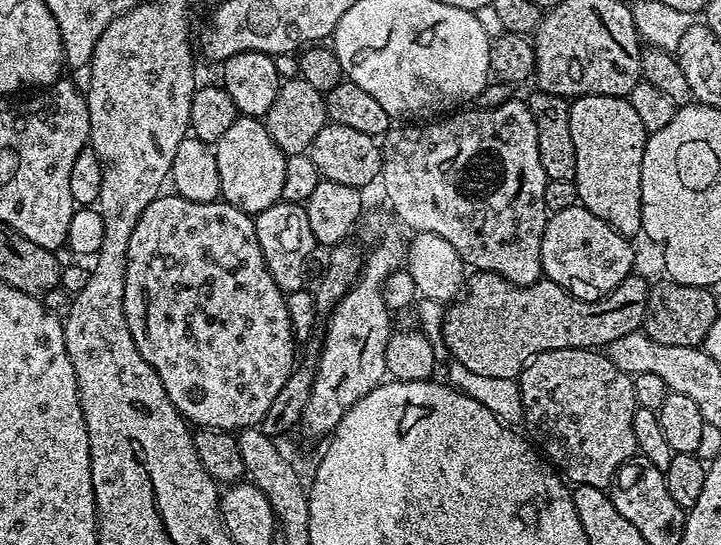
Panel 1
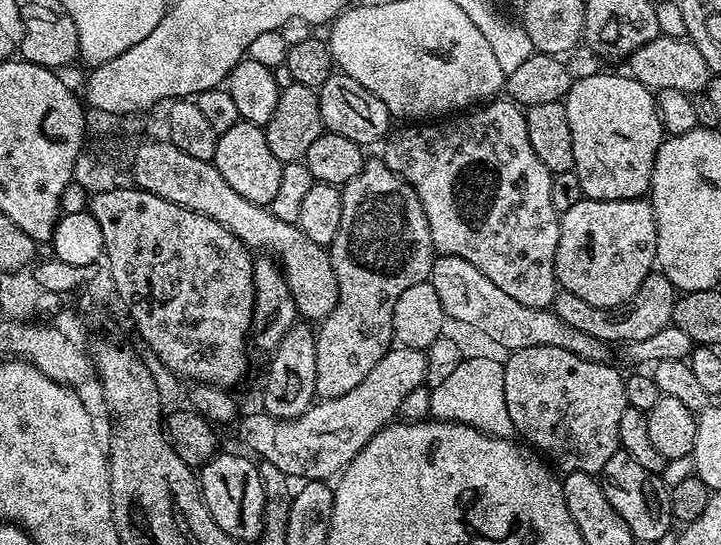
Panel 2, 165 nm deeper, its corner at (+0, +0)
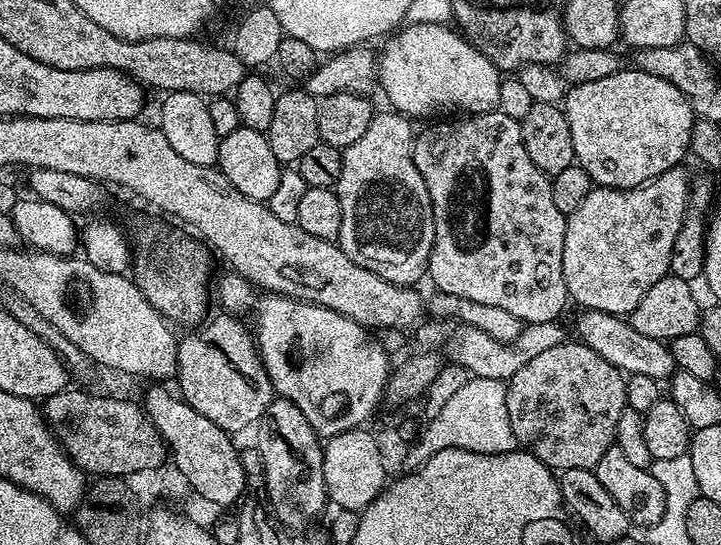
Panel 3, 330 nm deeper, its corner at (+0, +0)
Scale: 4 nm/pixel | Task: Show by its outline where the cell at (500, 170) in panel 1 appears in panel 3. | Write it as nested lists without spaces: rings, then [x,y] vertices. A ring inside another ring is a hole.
[[[497,110],[429,124],[432,125],[415,137],[412,146],[414,166],[418,166],[418,174],[422,174],[426,190],[430,190],[434,214],[434,246],[428,259],[427,279],[436,283],[436,292],[498,306],[524,324],[559,321],[564,307],[570,304],[562,274],[562,246],[568,222],[562,210],[554,206],[550,177],[538,170],[530,162],[530,154],[526,154],[519,119]]]

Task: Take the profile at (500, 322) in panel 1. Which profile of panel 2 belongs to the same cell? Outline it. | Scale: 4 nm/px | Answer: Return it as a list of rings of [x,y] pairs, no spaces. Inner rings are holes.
[[[654,270],[630,298],[628,303],[621,308],[603,308],[602,306],[590,306],[590,302],[582,302],[578,294],[560,290],[556,293],[554,310],[574,330],[582,330],[594,338],[604,341],[609,346],[621,346],[628,342],[638,342],[639,339],[651,338],[660,330],[672,324],[674,306],[678,299],[678,291],[659,270]]]

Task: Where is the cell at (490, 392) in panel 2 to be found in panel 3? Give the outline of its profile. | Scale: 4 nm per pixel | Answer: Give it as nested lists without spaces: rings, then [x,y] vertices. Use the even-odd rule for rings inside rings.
[[[472,376],[449,399],[446,406],[423,425],[422,431],[407,449],[405,469],[415,470],[438,450],[470,450],[478,454],[506,454],[517,451],[514,430],[510,430],[510,410],[506,410],[507,383],[494,378]]]

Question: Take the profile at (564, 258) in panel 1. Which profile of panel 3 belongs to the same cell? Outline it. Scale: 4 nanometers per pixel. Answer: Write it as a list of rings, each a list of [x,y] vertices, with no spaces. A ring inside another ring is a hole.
[[[681,166],[666,170],[666,174],[654,178],[648,184],[643,184],[641,188],[593,187],[592,192],[586,194],[582,206],[578,206],[578,210],[574,210],[574,214],[566,217],[568,225],[566,226],[566,242],[562,246],[562,274],[566,278],[566,290],[569,297],[575,303],[577,300],[581,304],[581,309],[602,311],[611,316],[627,317],[634,310],[634,306],[638,306],[638,302],[642,302],[642,294],[646,294],[646,290],[650,290],[650,286],[654,286],[654,282],[658,282],[664,276],[669,275],[675,238],[678,237],[678,232],[682,230],[685,216],[690,212],[690,185],[688,186],[688,172],[686,169],[687,167]]]

